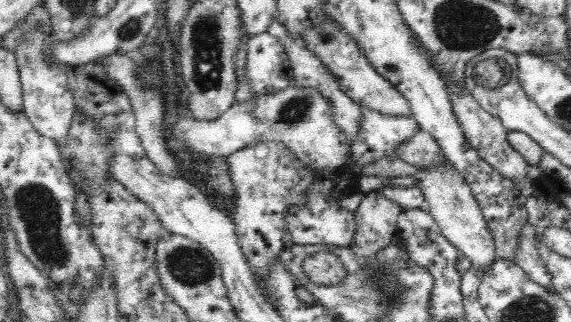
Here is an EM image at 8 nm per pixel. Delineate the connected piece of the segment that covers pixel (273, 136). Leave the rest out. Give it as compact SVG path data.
M292 84L278 92L259 93L242 104L236 102L214 120L181 117L173 127L173 137L178 146L190 146L194 152L207 154L209 158L229 157L246 146L274 141L288 147L312 171L338 171L348 165L351 156L351 142L336 125L331 102L312 87Z

